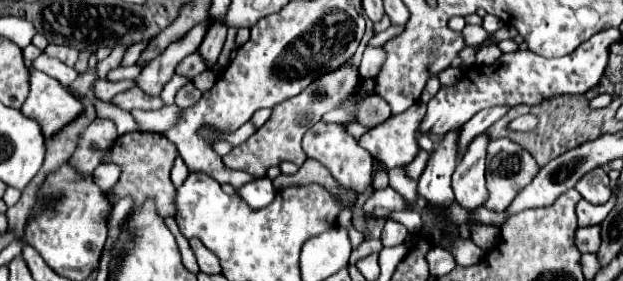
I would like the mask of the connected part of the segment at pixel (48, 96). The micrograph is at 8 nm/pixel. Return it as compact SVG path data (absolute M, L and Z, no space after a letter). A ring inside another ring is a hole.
M35 69L29 73L29 95L21 111L39 121L45 137L67 125L79 109L79 101L59 81Z

